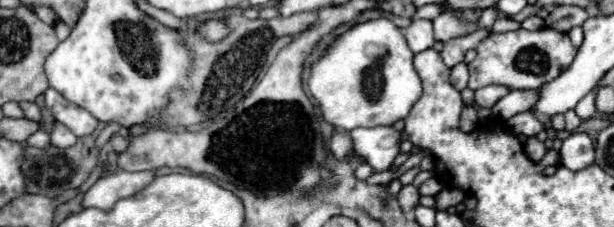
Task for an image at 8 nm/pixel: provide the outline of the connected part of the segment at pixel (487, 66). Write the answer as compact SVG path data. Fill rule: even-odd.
M544 27L538 31L518 29L514 33L490 33L478 45L478 57L468 63L472 91L486 85L504 85L508 89L540 89L548 81L556 79L576 57L576 47L572 45L568 33Z

